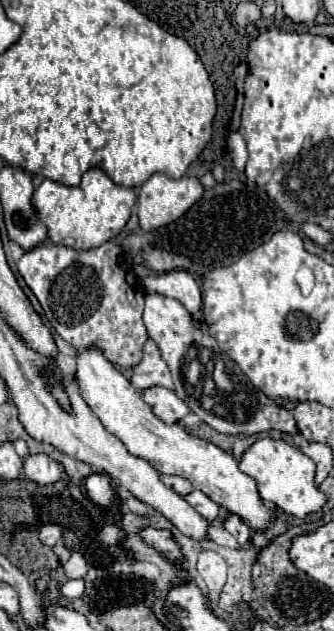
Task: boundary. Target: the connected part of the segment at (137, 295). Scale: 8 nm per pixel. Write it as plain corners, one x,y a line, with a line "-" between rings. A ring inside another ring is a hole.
116,239
88,251
44,243
26,251
18,263
22,279
38,297
46,319
62,339
76,349
100,347
110,363
124,369
140,363
142,345
148,339
142,323
144,293
136,277
120,263

